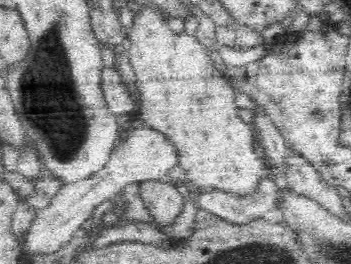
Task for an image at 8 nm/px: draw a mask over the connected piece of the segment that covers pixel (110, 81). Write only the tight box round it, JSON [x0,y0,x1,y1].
[101,67,137,116]

